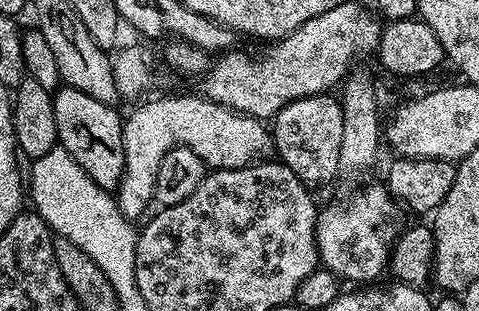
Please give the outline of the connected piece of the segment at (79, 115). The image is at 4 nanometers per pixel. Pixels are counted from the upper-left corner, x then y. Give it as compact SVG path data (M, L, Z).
M60 87L54 93L53 118L57 118L57 134L59 144L97 182L97 186L108 190L118 189L123 177L125 164L125 146L123 145L122 115L115 113L116 109L105 102L97 102L97 98L89 98L89 94L81 94L81 90Z

